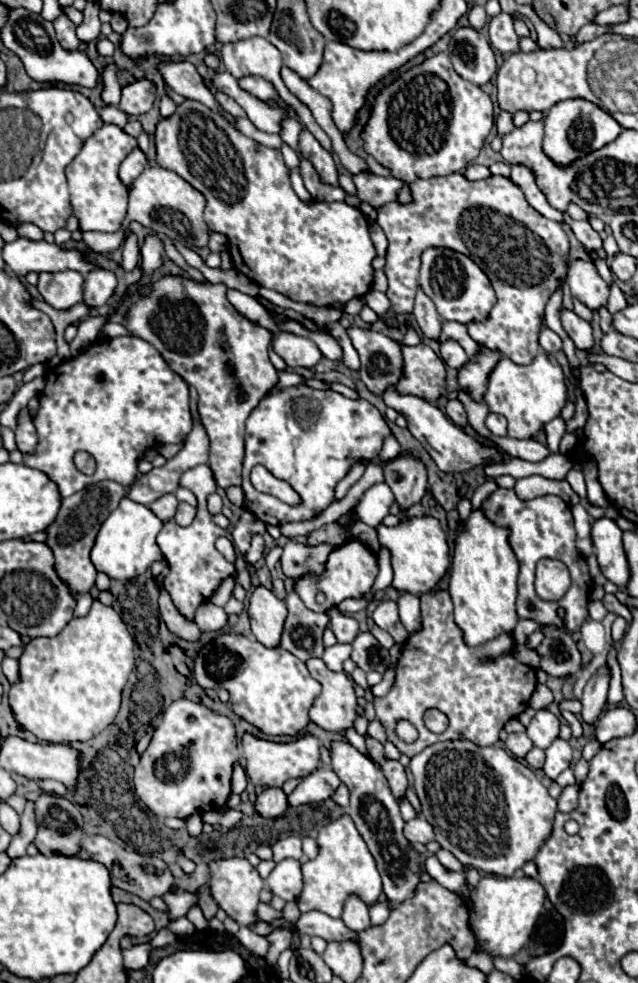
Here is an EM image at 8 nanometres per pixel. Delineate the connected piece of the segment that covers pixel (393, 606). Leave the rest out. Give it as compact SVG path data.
M382 600L382 602L376 606L372 618L374 618L374 622L376 622L380 628L384 628L386 632L390 632L392 638L394 638L398 644L402 644L402 642L408 638L408 632L406 632L406 628L402 626L402 622L400 622L400 618L398 618L398 604L396 604L394 600Z

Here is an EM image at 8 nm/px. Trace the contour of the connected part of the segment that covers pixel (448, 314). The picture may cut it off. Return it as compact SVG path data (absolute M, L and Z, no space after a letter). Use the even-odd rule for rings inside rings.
M448 248L424 250L420 268L420 288L432 298L442 320L456 320L462 324L472 320L484 320L490 308L494 306L494 290L488 276L468 256Z

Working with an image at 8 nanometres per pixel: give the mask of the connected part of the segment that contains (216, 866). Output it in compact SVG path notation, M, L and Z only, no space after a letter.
M226 858L226 860L212 860L208 864L210 868L210 894L218 902L218 906L234 918L242 926L252 926L256 922L256 906L258 906L258 894L262 890L262 878L258 870L244 858Z

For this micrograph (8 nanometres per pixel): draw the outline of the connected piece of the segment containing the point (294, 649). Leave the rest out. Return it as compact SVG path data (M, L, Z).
M290 592L284 602L288 608L288 618L284 622L280 646L302 662L312 656L322 656L322 632L328 624L328 614L308 610L296 592Z

